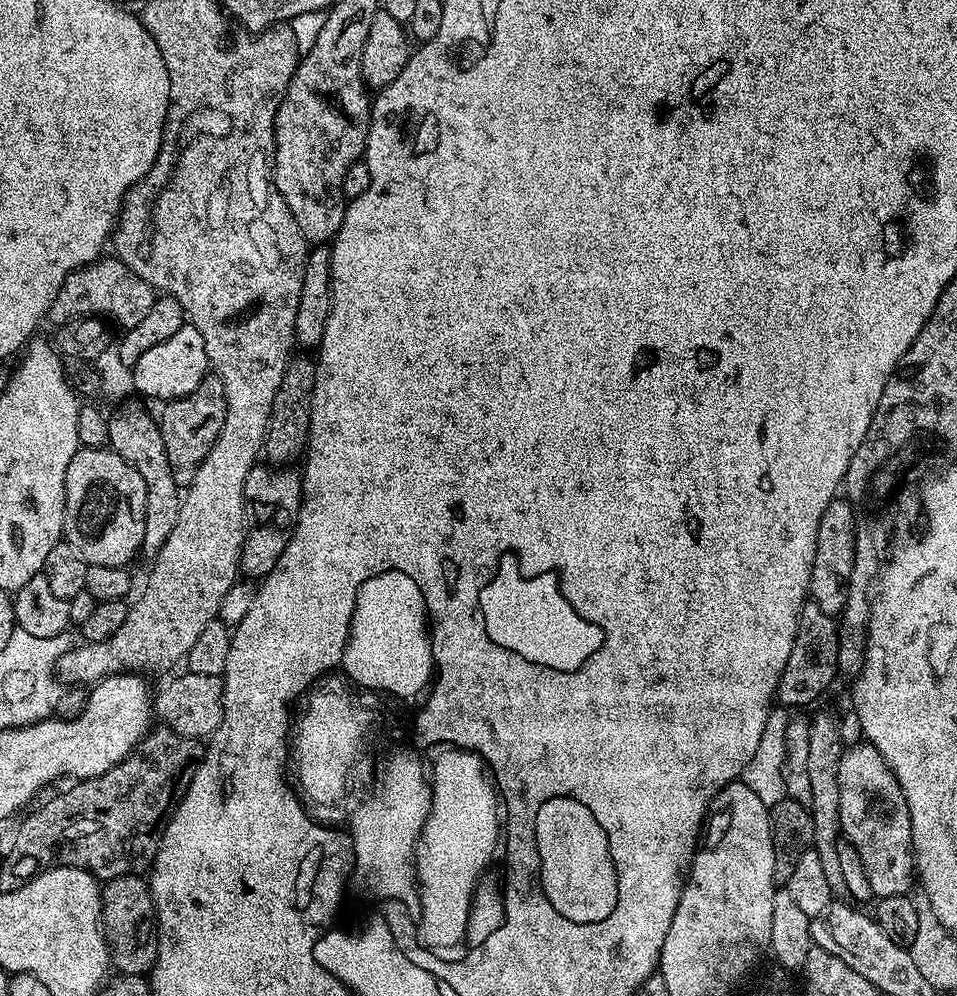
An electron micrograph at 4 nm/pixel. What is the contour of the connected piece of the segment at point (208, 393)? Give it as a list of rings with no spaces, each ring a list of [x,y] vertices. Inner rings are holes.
[[[209,374],[205,376],[202,382],[198,382],[198,390],[194,390],[190,395],[177,400],[169,400],[161,408],[164,409],[158,412],[158,423],[162,434],[162,442],[166,442],[166,458],[170,458],[170,470],[174,474],[174,482],[181,486],[187,486],[196,477],[198,466],[204,461],[206,454],[210,454],[210,450],[226,422],[228,403],[226,402],[224,384],[219,376]]]

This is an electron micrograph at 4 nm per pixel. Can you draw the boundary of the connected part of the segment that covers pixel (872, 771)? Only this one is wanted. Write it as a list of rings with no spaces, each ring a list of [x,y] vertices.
[[[859,743],[845,751],[838,766],[840,830],[866,866],[873,897],[903,896],[914,884],[910,810],[898,778],[886,766],[882,754],[873,744]]]

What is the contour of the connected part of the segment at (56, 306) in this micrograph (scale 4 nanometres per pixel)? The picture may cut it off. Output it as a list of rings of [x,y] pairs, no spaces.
[[[111,259],[95,260],[93,264],[69,274],[48,311],[47,319],[53,320],[53,325],[67,324],[69,320],[79,320],[85,316],[99,316],[109,321],[117,320],[124,330],[138,326],[141,318],[150,311],[150,306],[154,306],[157,293],[145,280],[135,276],[120,259]]]

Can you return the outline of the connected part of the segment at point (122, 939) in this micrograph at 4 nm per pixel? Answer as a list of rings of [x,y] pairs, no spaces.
[[[143,875],[119,876],[103,885],[102,923],[115,971],[125,976],[151,973],[158,954],[156,907],[149,881]]]

